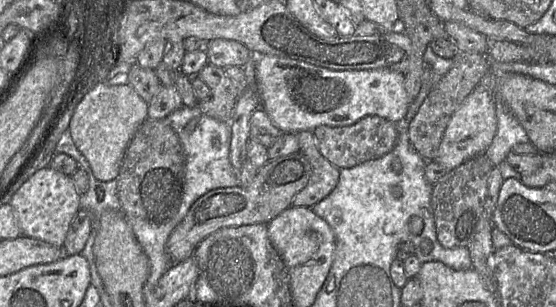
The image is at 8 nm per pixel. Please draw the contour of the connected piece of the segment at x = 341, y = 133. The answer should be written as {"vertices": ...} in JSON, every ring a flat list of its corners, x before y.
{"vertices":[[370,115,349,126,318,126,313,130,313,135,322,155,338,169,345,169,391,152,398,142,398,125,382,117]]}

